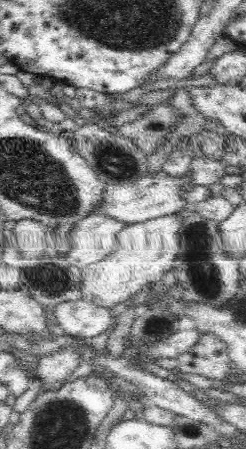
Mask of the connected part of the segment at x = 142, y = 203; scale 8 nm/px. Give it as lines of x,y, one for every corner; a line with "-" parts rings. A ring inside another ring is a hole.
163,170
151,173
147,172
134,182
118,182
106,184
101,205
93,207
91,213
105,214
125,225
143,223
156,217
177,214
177,211
188,207
184,201
183,193
194,185
191,171
182,178
167,176

